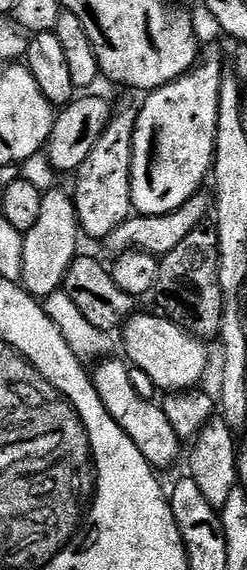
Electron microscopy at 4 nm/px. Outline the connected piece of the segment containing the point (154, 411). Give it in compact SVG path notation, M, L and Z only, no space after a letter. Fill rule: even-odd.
M103 360L98 370L92 373L94 390L102 396L102 402L112 415L112 419L118 422L121 429L140 447L144 459L152 467L158 465L170 465L178 457L178 445L180 438L172 431L172 425L168 423L165 411L161 404L153 405L145 401L143 394L134 388L132 379L129 378L129 368L125 360L106 361Z

